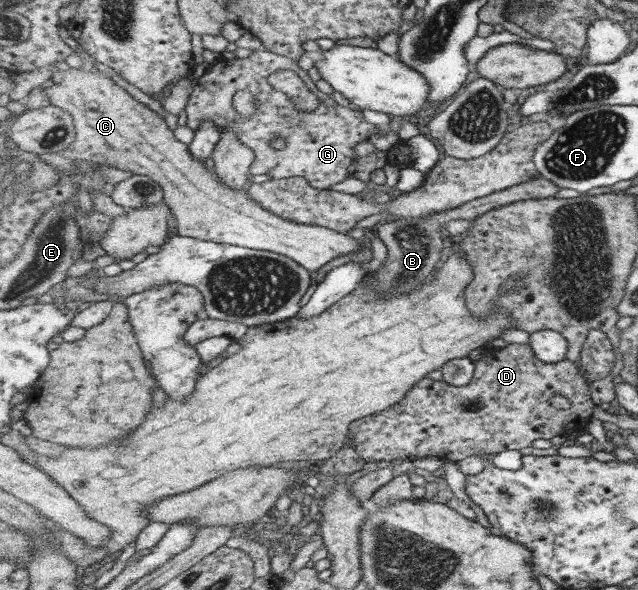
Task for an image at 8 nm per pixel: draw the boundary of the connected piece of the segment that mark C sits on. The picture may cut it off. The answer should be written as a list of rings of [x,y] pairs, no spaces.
[[[70,68],[67,70],[53,69],[51,79],[43,87],[43,93],[50,100],[51,105],[63,108],[73,116],[73,124],[76,127],[76,140],[71,148],[56,152],[61,157],[74,160],[89,160],[121,171],[129,171],[133,175],[150,176],[159,183],[164,190],[164,200],[171,206],[172,214],[177,218],[177,233],[203,241],[229,243],[235,246],[255,250],[267,250],[277,254],[283,254],[293,258],[305,266],[309,272],[315,272],[323,268],[327,262],[335,260],[337,256],[350,252],[366,250],[367,240],[353,240],[347,233],[330,230],[323,226],[310,226],[290,222],[287,218],[273,214],[265,209],[259,202],[255,202],[251,196],[241,190],[233,190],[215,172],[209,172],[205,163],[192,158],[189,145],[179,142],[169,128],[169,124],[151,108],[137,102],[125,88],[121,88],[113,78],[97,69],[92,71],[83,68]]]

